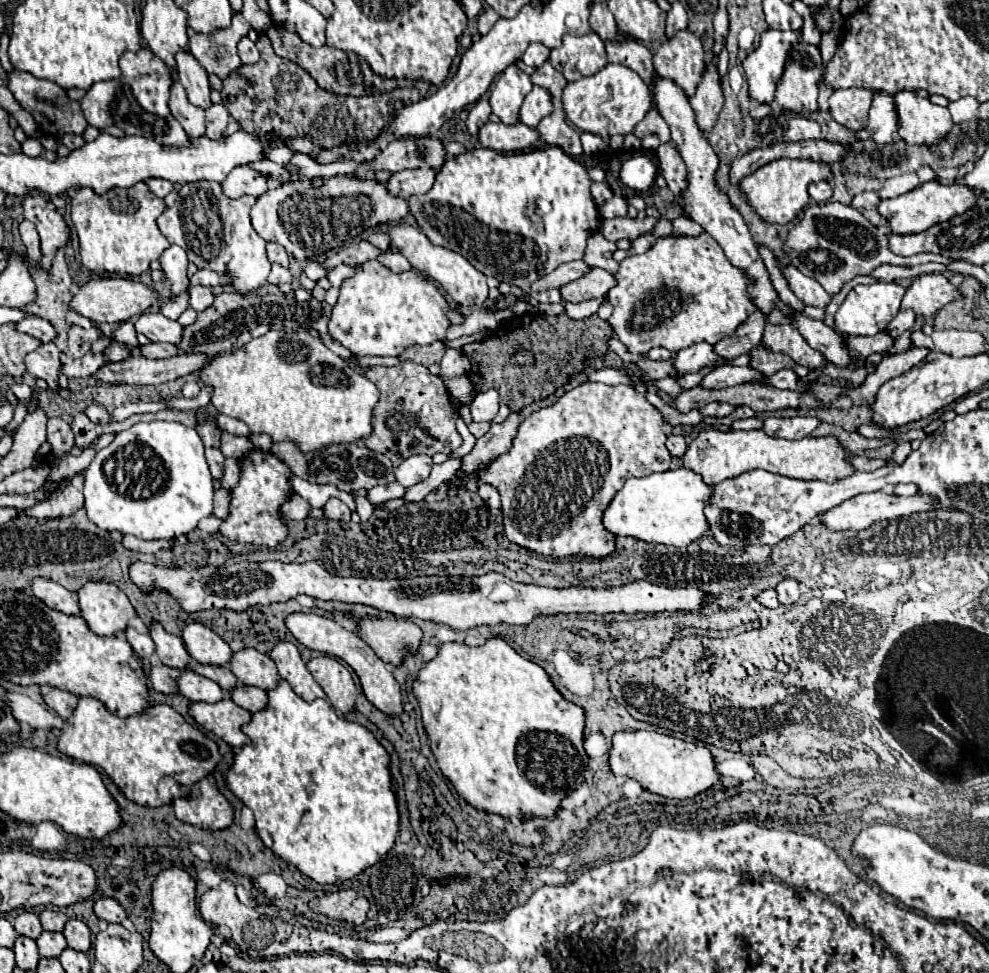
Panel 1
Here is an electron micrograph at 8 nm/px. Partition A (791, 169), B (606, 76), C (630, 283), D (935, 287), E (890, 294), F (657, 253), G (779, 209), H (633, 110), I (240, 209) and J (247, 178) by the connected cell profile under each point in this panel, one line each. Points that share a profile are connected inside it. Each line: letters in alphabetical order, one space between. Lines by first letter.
A G
B H
C F
D
E
I
J

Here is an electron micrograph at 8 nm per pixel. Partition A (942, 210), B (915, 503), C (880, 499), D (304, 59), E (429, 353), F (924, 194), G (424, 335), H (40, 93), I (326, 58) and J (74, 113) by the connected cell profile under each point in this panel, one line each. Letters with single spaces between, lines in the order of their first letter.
A F
B C
D I
E
G
H J

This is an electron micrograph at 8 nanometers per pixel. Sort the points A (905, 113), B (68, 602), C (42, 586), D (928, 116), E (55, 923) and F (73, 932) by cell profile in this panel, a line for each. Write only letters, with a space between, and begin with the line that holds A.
A D
B C
E
F

